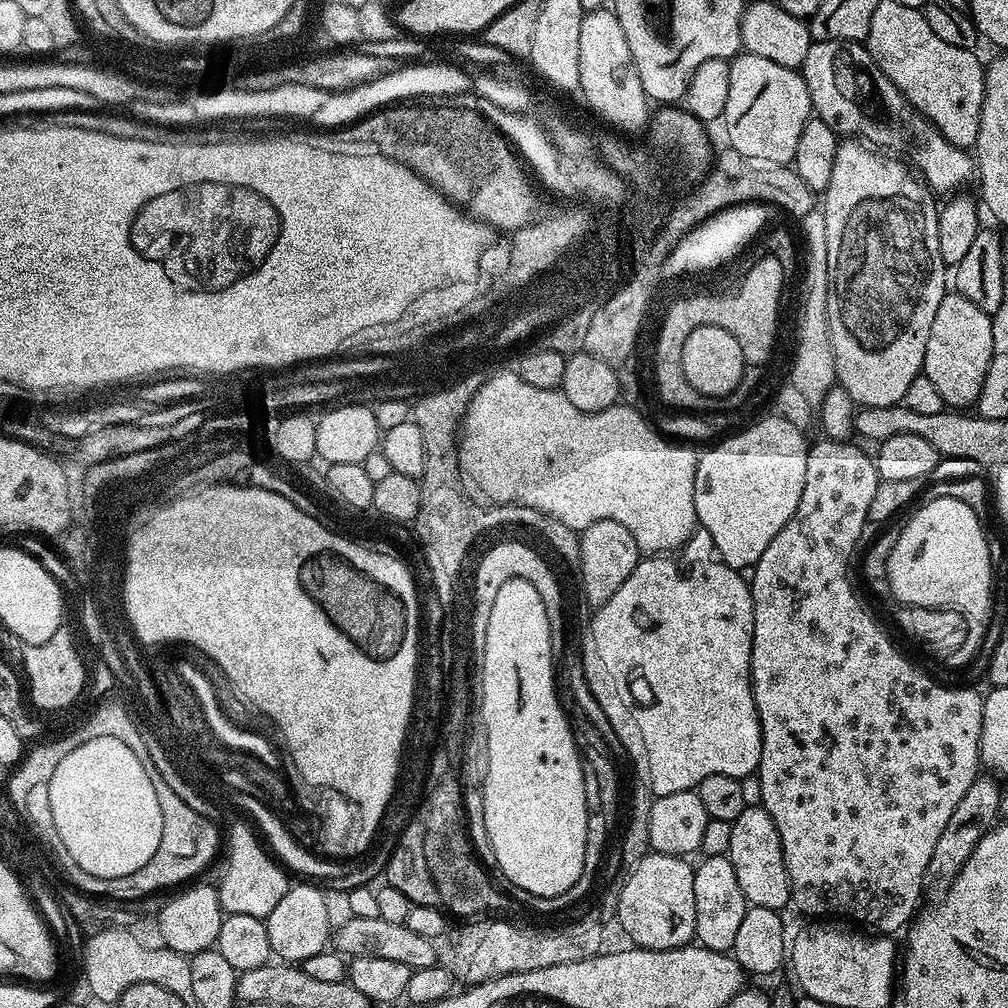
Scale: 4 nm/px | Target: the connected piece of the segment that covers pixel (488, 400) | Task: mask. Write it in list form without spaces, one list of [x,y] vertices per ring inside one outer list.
[[[508,370],[508,372],[496,372],[492,377],[489,375],[487,379],[485,379],[484,385],[478,390],[478,394],[474,394],[474,398],[468,407],[468,413],[464,415],[464,419],[460,426],[460,431],[458,433],[459,456],[467,462],[469,470],[474,470],[474,474],[477,479],[480,480],[480,483],[490,486],[490,491],[492,491],[493,494],[499,494],[501,499],[511,496],[513,500],[538,502],[539,508],[547,508],[547,513],[550,516],[558,518],[564,525],[567,526],[567,528],[571,528],[573,530],[583,530],[585,528],[589,528],[591,524],[598,522],[599,520],[613,520],[614,522],[622,522],[622,526],[626,526],[626,530],[630,530],[630,534],[634,534],[636,536],[636,541],[638,542],[641,553],[672,554],[683,548],[685,542],[687,542],[688,539],[696,533],[696,529],[698,527],[696,511],[694,510],[694,474],[696,473],[698,452],[697,449],[692,449],[695,447],[689,446],[687,443],[673,442],[671,439],[665,438],[655,427],[653,427],[653,425],[652,429],[651,426],[648,425],[647,418],[644,417],[637,408],[638,407],[636,406],[629,406],[621,402],[617,402],[609,406],[606,410],[598,410],[597,412],[583,412],[582,410],[578,410],[578,406],[574,406],[570,403],[570,398],[566,398],[566,394],[562,390],[557,390],[554,388],[551,388],[550,390],[538,390],[538,386],[530,386],[530,382],[522,382],[522,378],[514,370]]]

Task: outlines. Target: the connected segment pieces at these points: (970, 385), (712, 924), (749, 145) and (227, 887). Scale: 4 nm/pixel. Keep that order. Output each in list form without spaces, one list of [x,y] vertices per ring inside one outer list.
[[[955,290],[944,295],[930,326],[922,375],[934,382],[949,409],[968,410],[975,405],[988,373],[993,346],[991,315]]]
[[[704,856],[701,859],[701,864],[698,863],[694,868],[694,910],[696,911],[696,935],[695,939],[698,941],[699,947],[709,948],[710,950],[714,950],[715,952],[727,952],[731,953],[735,946],[735,938],[738,933],[738,926],[742,923],[742,918],[748,912],[750,907],[748,900],[742,894],[742,886],[738,886],[738,874],[734,874],[734,866],[729,862],[727,856]]]
[[[741,51],[730,61],[730,94],[722,119],[726,122],[729,142],[746,158],[766,158],[769,162],[792,164],[802,126],[813,115],[810,94],[803,75],[795,68],[778,66],[770,58]]]
[[[236,824],[226,832],[226,852],[228,848],[228,865],[220,876],[218,891],[220,906],[227,915],[250,914],[267,918],[270,910],[282,902],[288,893],[290,880],[287,880],[285,869],[270,855],[269,849],[262,843],[261,837],[244,824]]]

